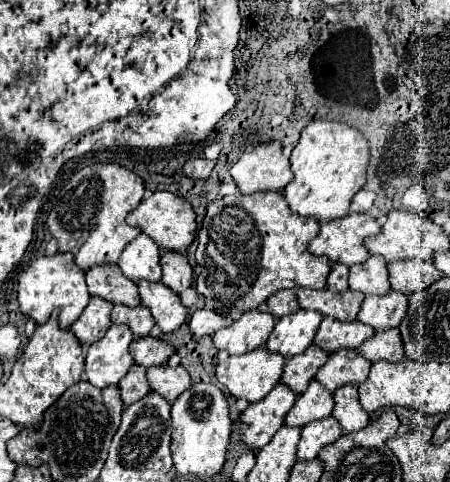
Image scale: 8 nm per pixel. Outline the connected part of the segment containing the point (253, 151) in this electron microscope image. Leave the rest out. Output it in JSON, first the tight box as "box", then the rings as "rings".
{"box":[230,140,294,194],"rings":[[[278,140],[246,146],[230,174],[242,194],[260,190],[282,192],[282,188],[294,178],[290,162],[284,156]]]}

